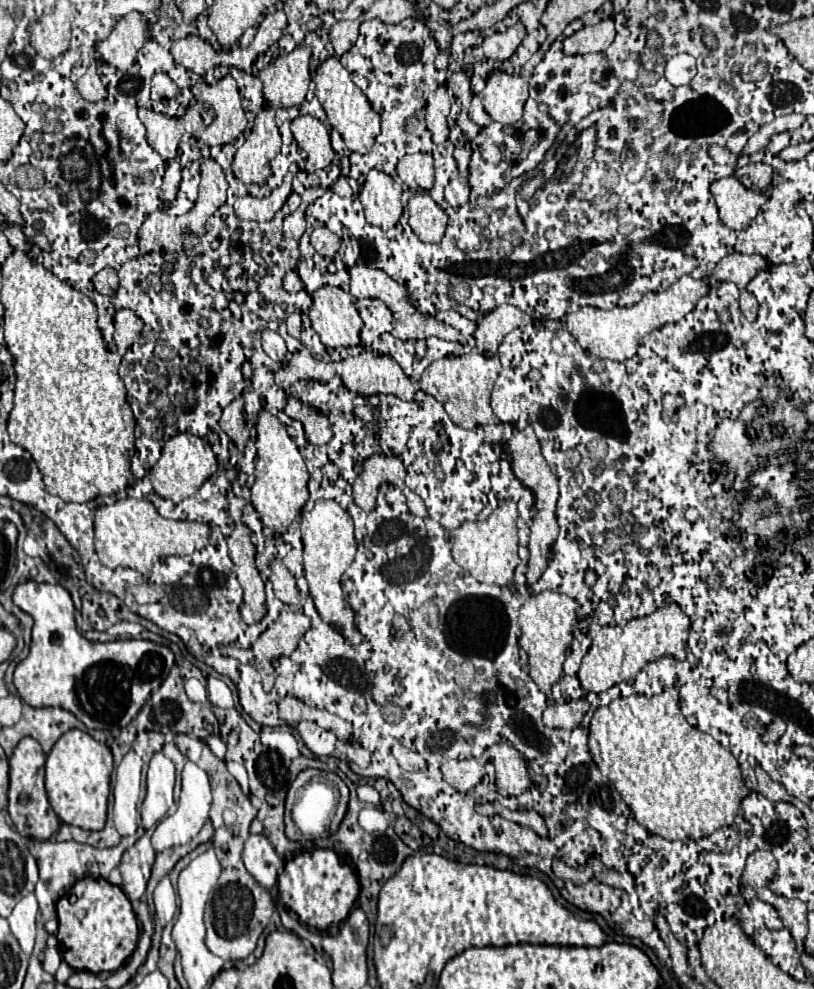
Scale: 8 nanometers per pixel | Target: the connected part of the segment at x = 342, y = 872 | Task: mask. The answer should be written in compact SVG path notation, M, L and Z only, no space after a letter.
M313 849L303 851L285 863L285 869L277 879L277 889L279 899L297 913L303 925L323 931L349 915L359 895L359 881L353 867L341 861L333 849Z

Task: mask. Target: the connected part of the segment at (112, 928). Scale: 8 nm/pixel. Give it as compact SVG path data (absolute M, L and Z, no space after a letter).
M83 877L83 881L77 881L59 901L57 901L57 939L59 939L59 951L61 957L77 971L91 971L91 973L103 973L103 971L115 971L119 969L135 951L137 937L139 937L139 925L133 913L133 907L127 899L127 895L121 891L121 887L111 885L103 877Z

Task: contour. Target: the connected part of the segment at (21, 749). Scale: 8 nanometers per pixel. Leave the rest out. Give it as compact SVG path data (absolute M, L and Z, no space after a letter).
M23 737L9 757L9 793L7 793L9 803L7 803L7 813L9 813L15 829L23 837L41 839L41 841L51 839L61 825L57 813L51 809L51 805L47 801L43 779L45 779L45 753L33 737Z

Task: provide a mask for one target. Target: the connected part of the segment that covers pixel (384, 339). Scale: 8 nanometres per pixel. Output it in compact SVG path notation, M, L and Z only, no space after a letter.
M375 298L368 299L367 311L360 332L365 350L377 355L395 354L396 344L392 343L394 337L391 335L395 324L393 313L381 300Z

